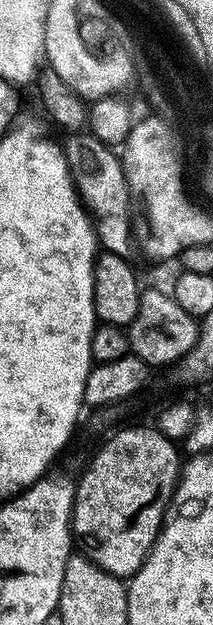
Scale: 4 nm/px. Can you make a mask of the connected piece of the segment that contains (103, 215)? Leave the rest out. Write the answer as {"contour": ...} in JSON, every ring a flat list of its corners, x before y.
{"contour":[[91,134,73,135,66,144,66,155,68,158,68,169,72,171,72,180,76,184,76,191,80,193,80,199,84,207,88,209,96,229,96,238,99,247,104,252,112,252,115,256,131,257,132,244,134,248,134,232,132,236,132,204,134,208,134,197,128,190,124,166,119,155,116,156,111,147,102,143]]}

